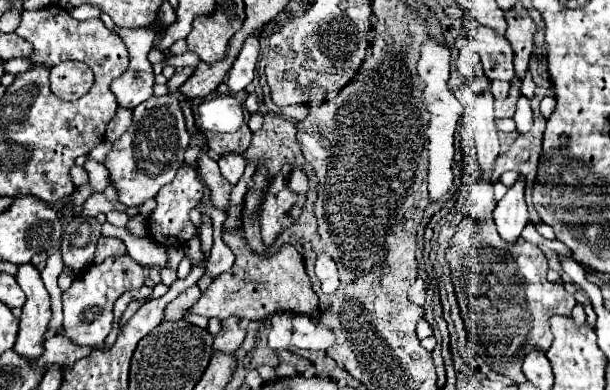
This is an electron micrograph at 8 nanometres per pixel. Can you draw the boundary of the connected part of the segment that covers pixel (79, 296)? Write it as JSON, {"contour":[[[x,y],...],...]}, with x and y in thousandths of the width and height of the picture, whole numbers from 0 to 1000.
{"contour":[[[177,659],[164,679],[148,679],[138,710],[121,715],[118,736],[102,751],[105,782],[105,859],[125,885],[154,885],[164,890],[177,854],[184,849],[187,808],[184,787],[190,767],[213,741],[236,731],[236,690],[213,659]]]}

